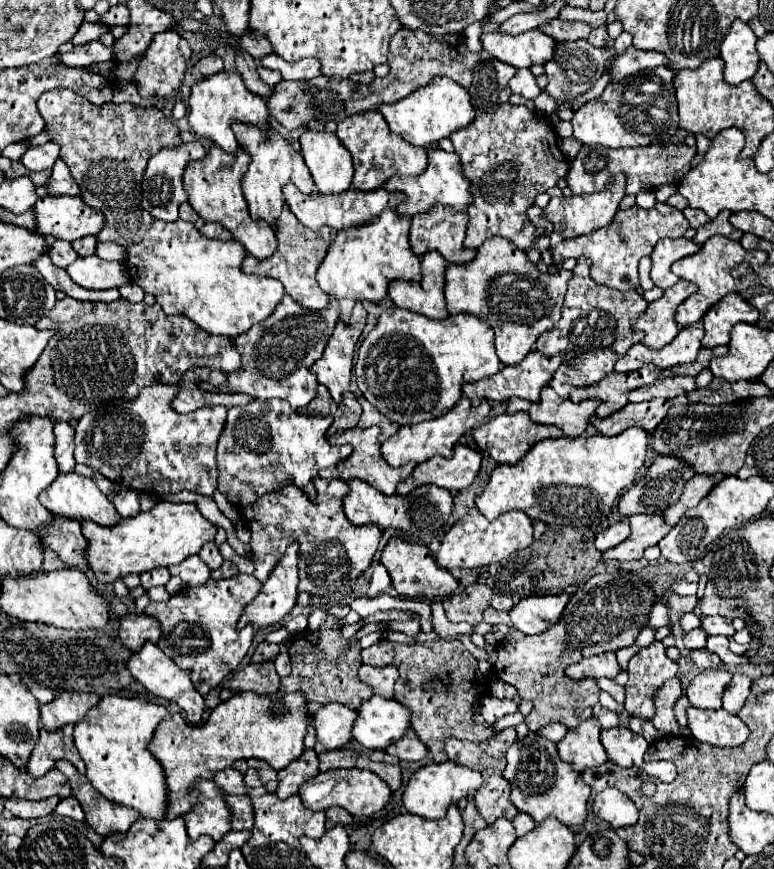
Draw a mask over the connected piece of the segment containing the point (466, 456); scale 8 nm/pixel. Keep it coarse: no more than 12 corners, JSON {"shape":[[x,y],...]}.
{"shape":[[457,444],[449,460],[417,464],[397,486],[409,494],[421,484],[459,492],[475,480],[481,454]]}

